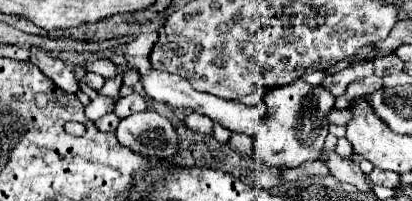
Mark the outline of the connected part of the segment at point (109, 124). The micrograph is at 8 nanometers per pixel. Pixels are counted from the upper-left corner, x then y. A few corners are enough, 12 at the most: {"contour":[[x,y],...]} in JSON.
{"contour":[[115,112],[95,122],[101,132],[115,132],[119,118]]}

